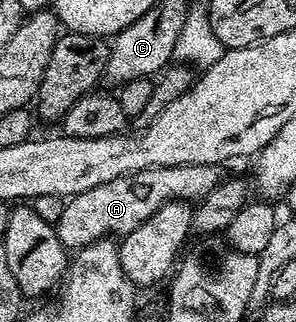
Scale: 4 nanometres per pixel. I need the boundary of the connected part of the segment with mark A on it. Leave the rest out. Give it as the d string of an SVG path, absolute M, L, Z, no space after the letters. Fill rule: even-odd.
M214 165L152 166L137 170L134 174L122 174L117 180L109 180L105 184L97 184L97 188L89 188L89 192L70 195L57 224L61 244L68 251L78 252L84 246L92 246L94 242L115 236L111 234L122 236L133 232L166 202L205 197L221 181L220 175L215 175L215 170Z

